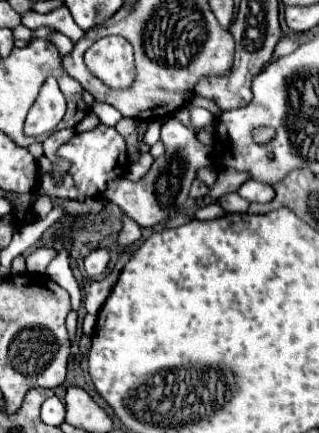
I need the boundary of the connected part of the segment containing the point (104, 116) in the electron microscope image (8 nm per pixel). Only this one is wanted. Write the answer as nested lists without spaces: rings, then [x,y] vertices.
[[[94,101],[92,111],[98,115],[100,123],[104,123],[104,125],[116,125],[116,123],[120,121],[120,117],[122,117],[122,115],[120,115],[112,105],[108,105],[108,103],[96,103],[96,101]]]

